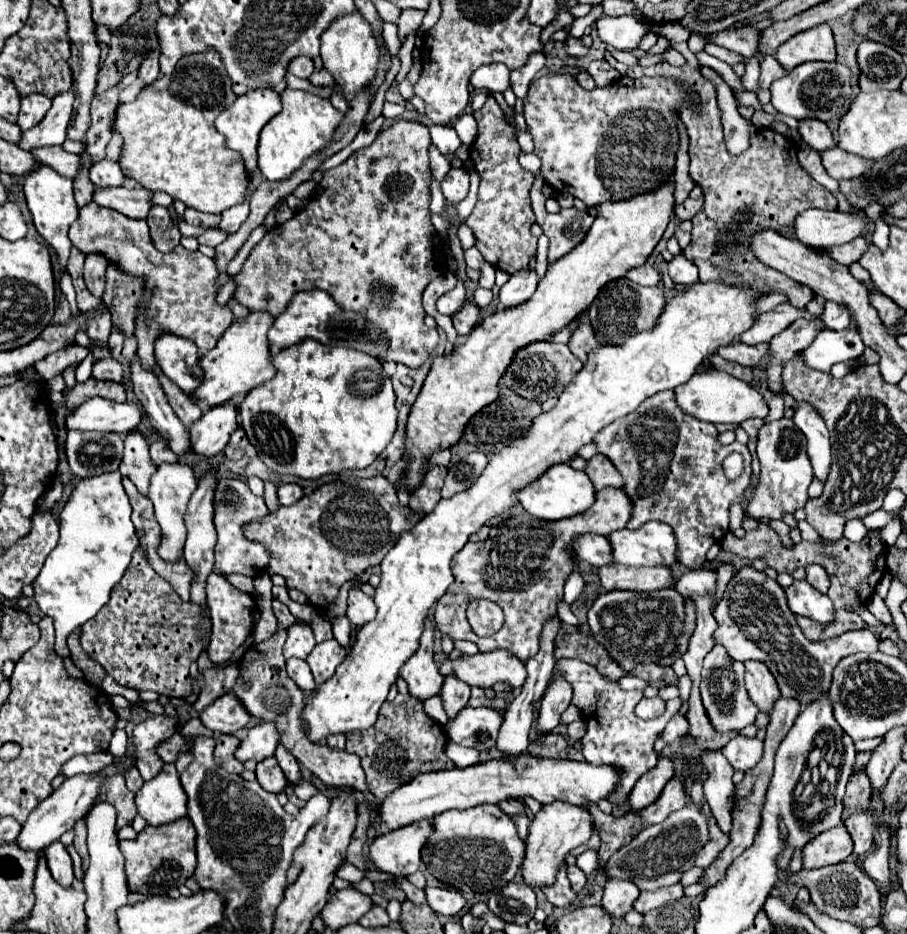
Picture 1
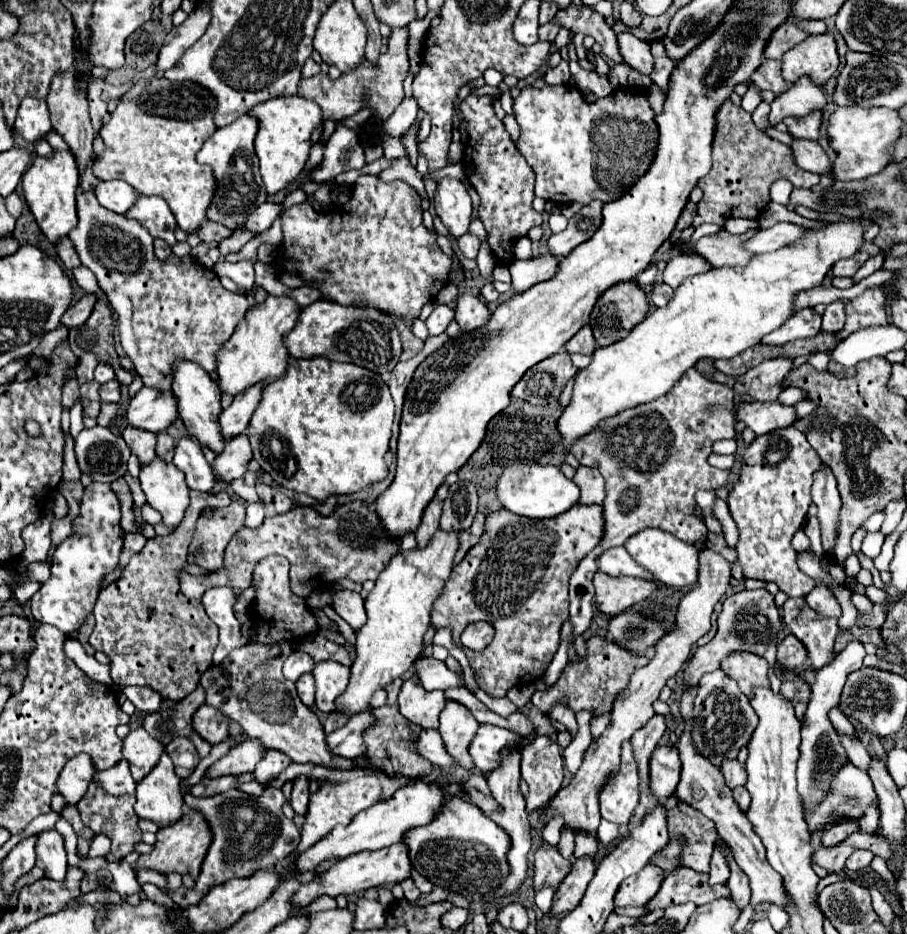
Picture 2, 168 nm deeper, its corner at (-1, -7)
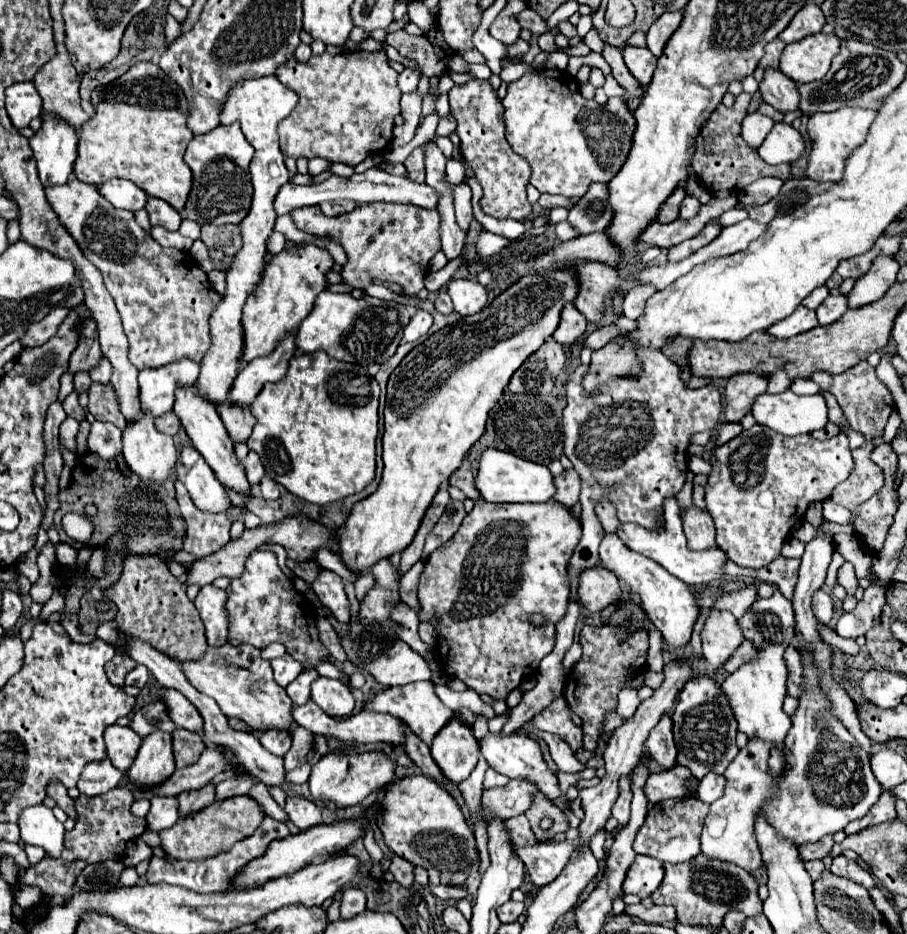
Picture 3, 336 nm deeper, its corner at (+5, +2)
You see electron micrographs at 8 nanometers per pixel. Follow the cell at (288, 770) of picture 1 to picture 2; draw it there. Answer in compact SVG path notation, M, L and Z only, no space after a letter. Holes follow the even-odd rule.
M295 778L293 792L291 792L291 806L295 814L305 816L307 814L307 802L309 802L309 782L307 778Z

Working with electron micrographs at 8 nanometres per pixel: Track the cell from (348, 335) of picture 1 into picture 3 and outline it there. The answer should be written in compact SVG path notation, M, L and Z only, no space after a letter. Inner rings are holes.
M323 291L317 295L313 311L301 321L295 335L295 345L303 353L325 351L339 361L369 367L371 363L385 363L395 353L409 319L409 309L399 303L395 305L375 297L353 299L347 293Z

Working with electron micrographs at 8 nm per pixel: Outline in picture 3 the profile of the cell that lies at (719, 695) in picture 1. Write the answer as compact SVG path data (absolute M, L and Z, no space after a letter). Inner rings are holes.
M699 675L687 681L683 691L679 693L671 719L673 719L675 745L679 751L677 763L689 767L697 779L701 779L709 771L723 773L727 765L733 761L733 757L739 753L735 745L737 719L733 715L727 695L711 675Z

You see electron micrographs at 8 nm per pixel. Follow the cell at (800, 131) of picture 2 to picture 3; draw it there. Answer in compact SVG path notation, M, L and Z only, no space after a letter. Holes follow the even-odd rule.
M769 69L769 73L765 73L765 79L759 85L759 89L763 93L763 101L773 105L777 111L781 111L781 113L799 111L801 95L799 95L797 83L793 83L781 71Z

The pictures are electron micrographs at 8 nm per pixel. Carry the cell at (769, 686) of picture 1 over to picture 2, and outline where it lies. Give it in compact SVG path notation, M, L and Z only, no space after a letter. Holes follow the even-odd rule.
M739 652L739 654L729 654L721 662L721 670L733 678L739 684L739 690L743 694L751 696L755 686L769 686L767 678L767 662L761 656L755 656L751 652Z

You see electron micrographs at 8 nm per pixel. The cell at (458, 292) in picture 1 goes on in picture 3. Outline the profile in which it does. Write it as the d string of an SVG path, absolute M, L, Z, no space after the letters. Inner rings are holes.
M417 309L409 321L409 325L405 327L405 335L403 339L405 341L415 341L419 337L423 337L433 325L433 315L429 315L429 311L423 311L423 309Z

